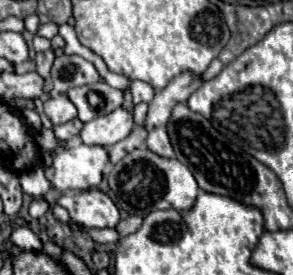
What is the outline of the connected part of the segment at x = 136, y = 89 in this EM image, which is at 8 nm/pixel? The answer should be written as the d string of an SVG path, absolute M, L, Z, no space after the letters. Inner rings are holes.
M132 80L130 82L130 92L134 96L134 104L138 102L150 102L154 96L154 90L150 84L144 84L142 80Z

